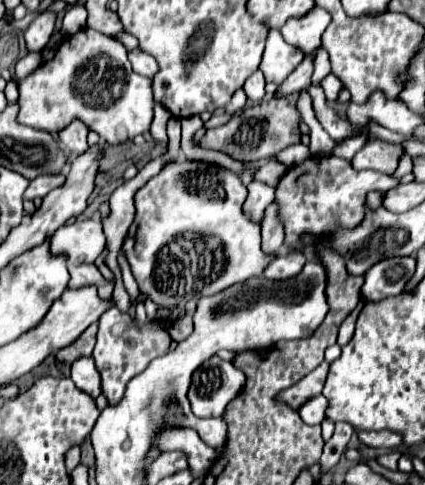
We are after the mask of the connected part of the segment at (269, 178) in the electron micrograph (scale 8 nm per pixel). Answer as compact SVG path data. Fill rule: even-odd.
M268 163L268 165L264 165L264 167L256 173L254 179L264 181L264 183L270 185L270 187L278 187L280 177L284 177L284 173L286 173L286 167L284 167L284 165L280 165L280 163Z

